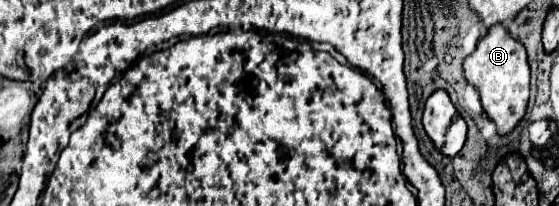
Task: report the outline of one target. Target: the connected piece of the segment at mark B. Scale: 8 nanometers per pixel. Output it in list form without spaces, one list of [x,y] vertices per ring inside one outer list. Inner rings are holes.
[[[489,28],[487,36],[477,44],[475,52],[463,62],[465,78],[479,90],[483,112],[495,122],[497,134],[509,134],[525,116],[529,102],[529,64],[525,48],[511,38],[505,28]]]

